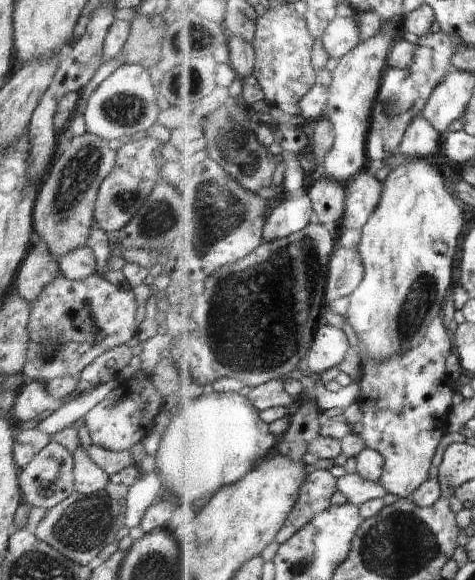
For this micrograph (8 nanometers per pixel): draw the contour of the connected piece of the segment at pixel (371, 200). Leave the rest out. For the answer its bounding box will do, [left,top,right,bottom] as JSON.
[344,171,384,231]

